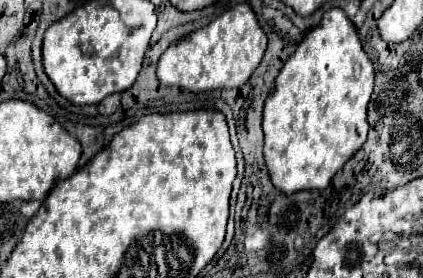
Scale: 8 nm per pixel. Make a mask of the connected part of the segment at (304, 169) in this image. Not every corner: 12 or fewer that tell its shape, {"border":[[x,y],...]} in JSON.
{"border":[[341,8],[265,100],[277,190],[325,188],[363,146],[375,70]]}

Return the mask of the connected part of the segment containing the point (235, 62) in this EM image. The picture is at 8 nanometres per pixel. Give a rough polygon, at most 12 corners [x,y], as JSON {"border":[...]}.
{"border":[[237,4],[171,44],[157,80],[191,92],[239,88],[267,36]]}

